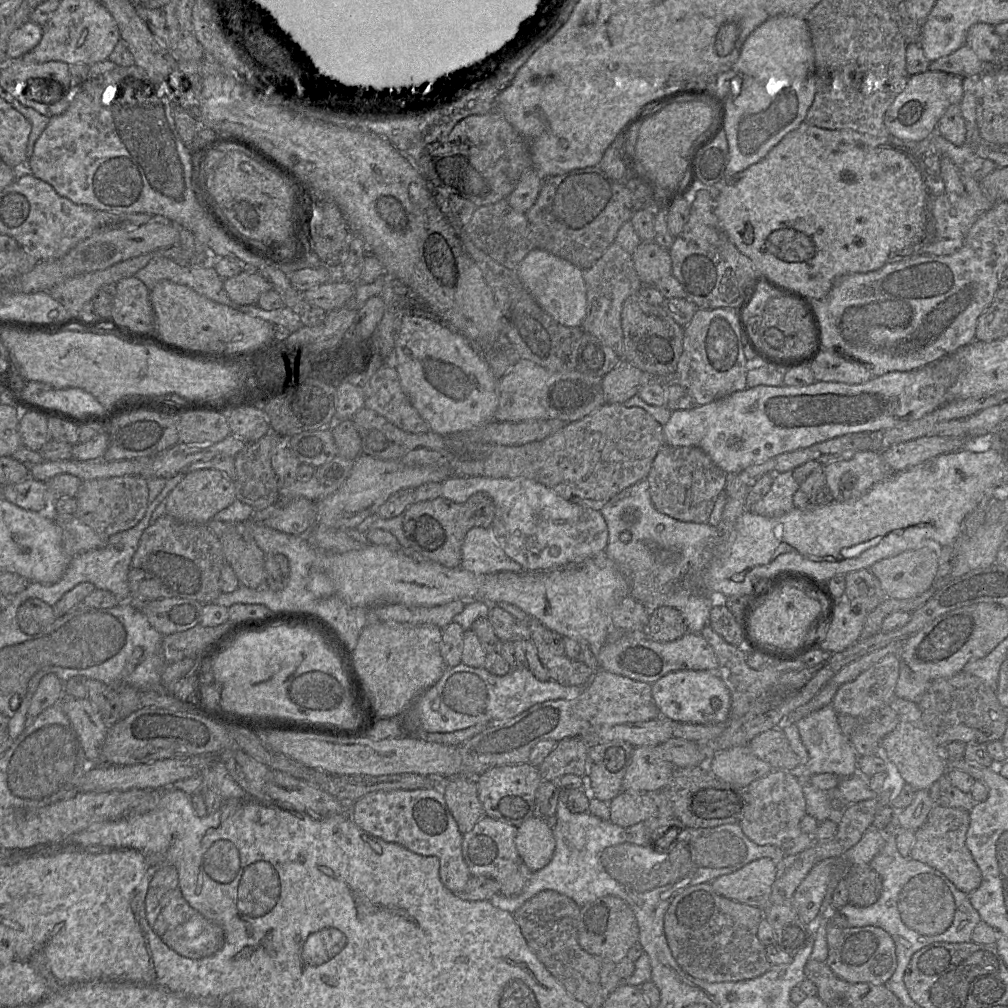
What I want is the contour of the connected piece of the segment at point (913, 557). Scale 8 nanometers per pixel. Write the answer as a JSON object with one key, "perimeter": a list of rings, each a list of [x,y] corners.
{"perimeter":[[[924,546],[874,563],[869,570],[879,580],[886,598],[917,597],[937,580],[941,547]]]}

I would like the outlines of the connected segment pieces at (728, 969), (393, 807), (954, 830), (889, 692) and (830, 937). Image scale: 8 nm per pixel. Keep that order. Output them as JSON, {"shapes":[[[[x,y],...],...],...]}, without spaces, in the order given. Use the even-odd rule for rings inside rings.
{"shapes":[[[[704,883],[700,885],[694,885],[689,888],[686,888],[681,893],[679,893],[669,905],[665,917],[664,917],[664,930],[666,939],[669,945],[669,948],[672,952],[672,955],[681,969],[689,974],[690,976],[703,980],[709,983],[718,983],[718,982],[738,982],[740,980],[750,980],[757,978],[767,972],[772,964],[769,962],[765,947],[757,936],[757,931],[761,920],[764,918],[763,909],[756,907],[740,904],[729,900],[719,894],[717,894],[710,883]]],[[[441,788],[368,793],[350,804],[350,818],[359,828],[386,842],[397,843],[423,856],[437,857],[443,885],[455,894],[463,894],[472,875],[462,854],[463,834],[447,807]]],[[[934,806],[926,822],[915,831],[910,858],[944,874],[961,892],[970,895],[981,884],[982,874],[966,845],[970,813],[961,808]]],[[[898,653],[889,654],[853,681],[840,685],[831,702],[835,712],[864,718],[889,705],[895,696],[900,661]]],[[[827,922],[828,957],[826,964],[849,983],[885,984],[897,966],[895,943],[888,932],[877,926],[847,927]]]]}

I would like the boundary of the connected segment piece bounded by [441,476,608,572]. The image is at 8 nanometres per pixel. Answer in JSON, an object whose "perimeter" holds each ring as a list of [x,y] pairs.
{"perimeter":[[[453,476],[442,482],[441,497],[455,503],[463,503],[477,492],[487,493],[491,497],[495,512],[489,528],[505,554],[520,564],[523,571],[544,571],[571,563],[580,563],[603,554],[607,546],[608,528],[600,511],[571,503],[553,490],[534,480],[524,477]]]}

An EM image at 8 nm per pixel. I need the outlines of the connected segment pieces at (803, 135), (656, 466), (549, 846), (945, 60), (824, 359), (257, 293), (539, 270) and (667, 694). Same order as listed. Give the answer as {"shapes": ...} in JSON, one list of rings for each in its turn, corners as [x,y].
{"shapes":[[[[803,121],[796,129],[794,129],[793,131],[785,135],[759,162],[749,166],[745,170],[732,176],[731,178],[725,179],[725,173],[724,173],[724,177],[721,183],[721,192],[719,193],[717,198],[715,198],[714,213],[719,220],[720,226],[725,231],[730,241],[736,246],[736,248],[742,254],[747,256],[752,261],[756,269],[756,273],[763,274],[773,279],[777,283],[785,286],[788,289],[798,290],[815,300],[820,300],[829,293],[834,281],[843,275],[853,274],[853,273],[867,273],[867,272],[875,271],[880,269],[887,263],[906,259],[918,254],[924,254],[923,253],[924,247],[926,247],[934,237],[934,225],[931,218],[932,198],[933,198],[932,189],[930,188],[930,184],[926,176],[925,156],[920,155],[920,152],[917,149],[909,149],[907,147],[901,147],[899,145],[896,145],[891,141],[890,136],[875,137],[868,133],[861,133],[852,129],[824,129],[824,128],[809,124],[806,121]]],[[[664,445],[655,456],[646,478],[651,501],[660,513],[676,520],[708,523],[718,495],[724,490],[728,475],[697,447]]],[[[533,816],[517,827],[515,845],[527,867],[532,872],[538,871],[553,857],[556,846],[553,829],[545,819]]],[[[964,45],[955,52],[932,61],[929,70],[958,75],[963,79],[975,79],[982,73],[982,61],[968,45]]],[[[826,350],[810,364],[815,381],[862,384],[872,378],[865,365],[857,360],[847,361],[836,350]]],[[[242,270],[238,275],[224,279],[223,285],[229,298],[239,305],[256,304],[262,294],[272,289],[268,280],[255,270]]],[[[534,248],[522,260],[517,273],[543,311],[564,326],[582,326],[586,315],[586,286],[581,268],[550,252]]],[[[678,670],[651,684],[652,696],[662,717],[674,722],[698,725],[726,724],[730,715],[731,695],[717,672]]]]}

